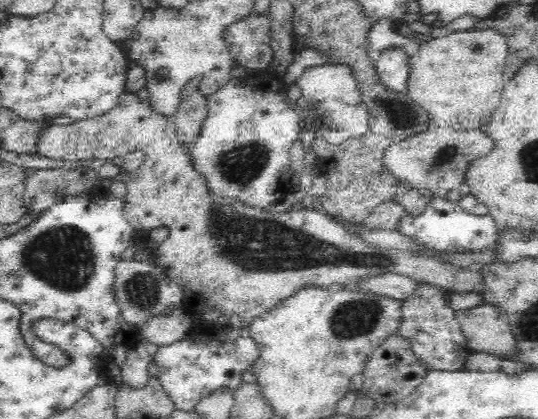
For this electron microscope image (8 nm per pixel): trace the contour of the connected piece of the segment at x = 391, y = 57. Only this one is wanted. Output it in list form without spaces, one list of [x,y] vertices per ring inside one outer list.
[[[400,47],[381,51],[379,61],[375,63],[376,74],[387,91],[407,94],[407,81],[411,71],[409,55]]]

